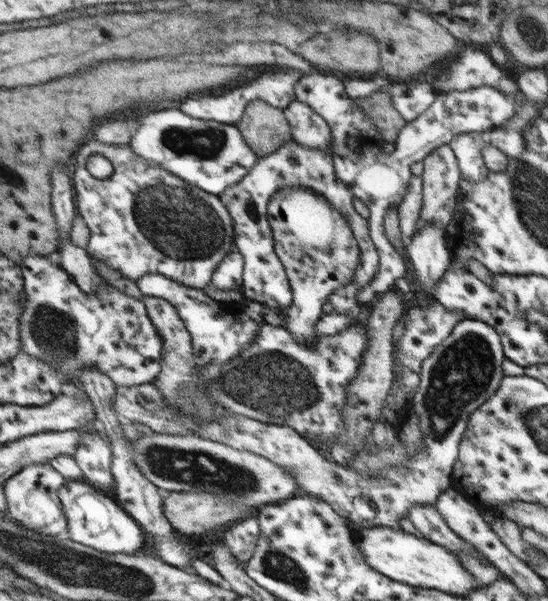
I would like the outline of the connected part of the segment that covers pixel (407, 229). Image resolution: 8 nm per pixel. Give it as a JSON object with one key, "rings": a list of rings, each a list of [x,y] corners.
{"rings":[[[411,174],[407,189],[401,203],[397,206],[398,227],[401,237],[407,241],[414,235],[414,228],[421,218],[421,204],[424,202],[421,177]]]}

